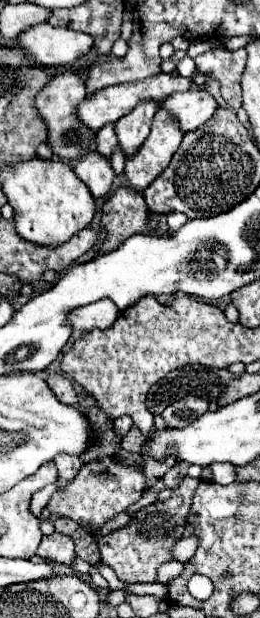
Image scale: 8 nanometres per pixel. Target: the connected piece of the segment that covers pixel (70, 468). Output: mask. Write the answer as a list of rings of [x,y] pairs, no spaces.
[[[56,455],[54,457],[54,463],[58,467],[58,487],[56,489],[64,489],[66,483],[70,483],[70,479],[74,479],[74,475],[78,475],[80,467],[84,465],[80,461],[80,457],[74,457],[74,455]]]

